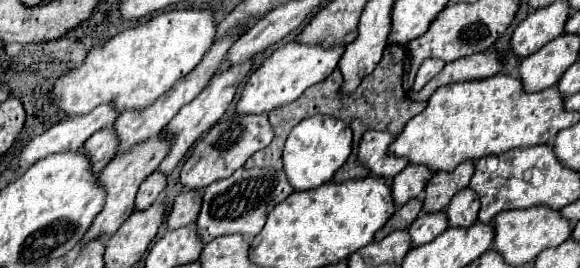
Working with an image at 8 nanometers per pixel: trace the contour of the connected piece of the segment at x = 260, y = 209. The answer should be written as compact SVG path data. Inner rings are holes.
M242 167L232 177L220 179L212 183L210 187L206 187L202 211L196 221L198 233L202 235L206 243L210 243L214 237L232 235L232 233L240 233L244 239L252 241L252 237L256 237L256 233L260 233L260 229L264 227L264 221L268 213L274 209L274 205L284 201L292 191L294 189L284 169L276 171L268 167L266 169L244 169Z

